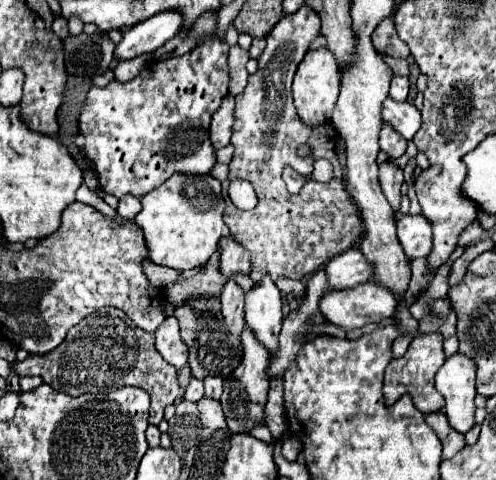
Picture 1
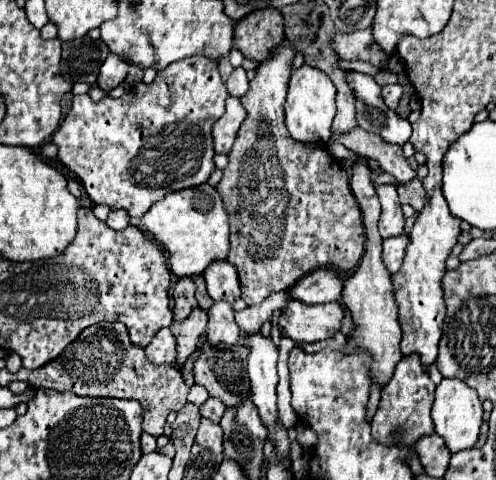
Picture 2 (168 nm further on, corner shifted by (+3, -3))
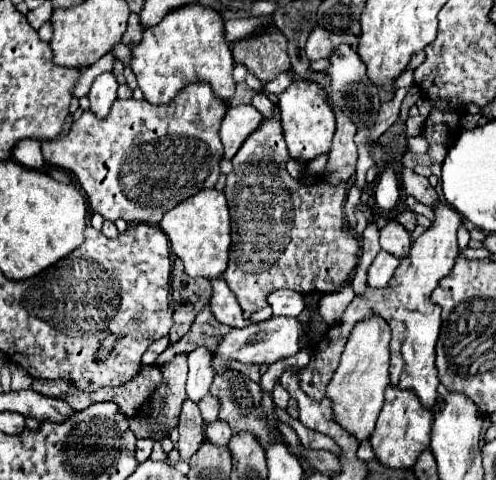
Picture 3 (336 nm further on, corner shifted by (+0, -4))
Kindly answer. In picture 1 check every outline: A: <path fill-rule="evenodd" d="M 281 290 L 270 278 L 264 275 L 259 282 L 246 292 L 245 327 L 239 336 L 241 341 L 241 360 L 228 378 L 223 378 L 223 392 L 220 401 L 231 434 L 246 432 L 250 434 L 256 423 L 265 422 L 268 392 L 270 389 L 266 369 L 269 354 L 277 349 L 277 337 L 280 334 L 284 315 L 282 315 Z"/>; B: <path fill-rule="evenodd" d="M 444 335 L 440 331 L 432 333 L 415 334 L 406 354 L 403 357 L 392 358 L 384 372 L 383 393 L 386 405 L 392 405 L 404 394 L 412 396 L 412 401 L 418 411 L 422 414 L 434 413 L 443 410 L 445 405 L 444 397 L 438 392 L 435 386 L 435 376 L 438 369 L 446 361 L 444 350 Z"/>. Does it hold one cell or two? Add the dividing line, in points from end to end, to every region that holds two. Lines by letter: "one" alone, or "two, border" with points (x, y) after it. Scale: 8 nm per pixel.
A: two, border (245, 324), (255, 333), (255, 336), (269, 353)
B: one

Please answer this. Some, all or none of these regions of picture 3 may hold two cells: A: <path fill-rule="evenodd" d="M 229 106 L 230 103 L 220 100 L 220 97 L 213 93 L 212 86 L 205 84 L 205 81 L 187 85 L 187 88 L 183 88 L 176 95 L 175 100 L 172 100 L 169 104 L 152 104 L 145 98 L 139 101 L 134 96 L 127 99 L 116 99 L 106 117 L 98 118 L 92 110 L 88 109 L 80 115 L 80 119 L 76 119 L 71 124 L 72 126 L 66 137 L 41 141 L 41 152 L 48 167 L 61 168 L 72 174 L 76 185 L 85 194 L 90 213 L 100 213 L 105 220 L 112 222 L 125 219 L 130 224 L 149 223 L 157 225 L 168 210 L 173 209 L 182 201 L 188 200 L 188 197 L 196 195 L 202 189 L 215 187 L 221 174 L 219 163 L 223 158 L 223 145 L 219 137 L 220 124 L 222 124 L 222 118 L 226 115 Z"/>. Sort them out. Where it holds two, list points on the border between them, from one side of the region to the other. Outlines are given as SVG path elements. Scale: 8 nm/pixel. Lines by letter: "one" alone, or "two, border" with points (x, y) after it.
A: one

